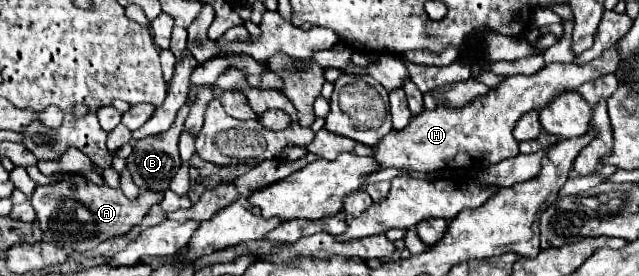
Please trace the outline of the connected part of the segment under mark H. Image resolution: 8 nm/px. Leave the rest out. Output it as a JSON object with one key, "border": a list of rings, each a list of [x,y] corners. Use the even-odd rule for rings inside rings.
{"border":[[[609,47],[601,57],[575,65],[575,63],[547,63],[539,73],[533,75],[511,75],[505,77],[497,87],[489,89],[487,97],[477,97],[467,107],[435,107],[423,111],[411,119],[401,131],[391,131],[381,139],[375,149],[375,159],[381,167],[397,167],[411,171],[435,173],[441,169],[467,169],[473,165],[493,165],[507,157],[519,155],[519,143],[511,131],[515,123],[531,109],[543,109],[551,99],[563,91],[575,91],[581,83],[597,79],[605,73],[613,73],[619,67],[617,47]]]}

